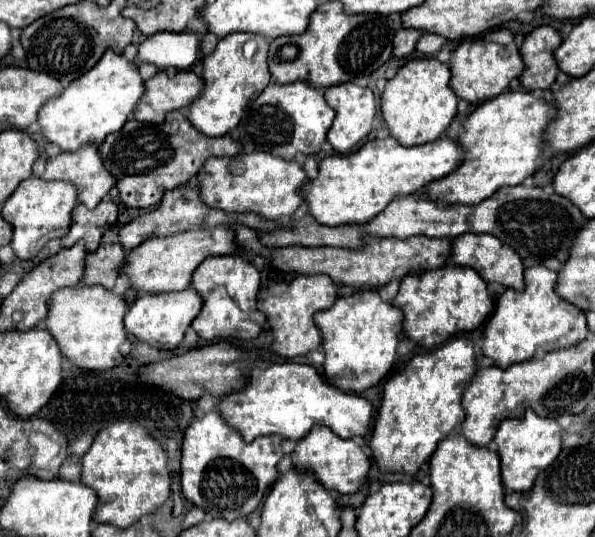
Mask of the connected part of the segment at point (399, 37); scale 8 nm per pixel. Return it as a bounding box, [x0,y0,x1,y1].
[393,29,423,57]

